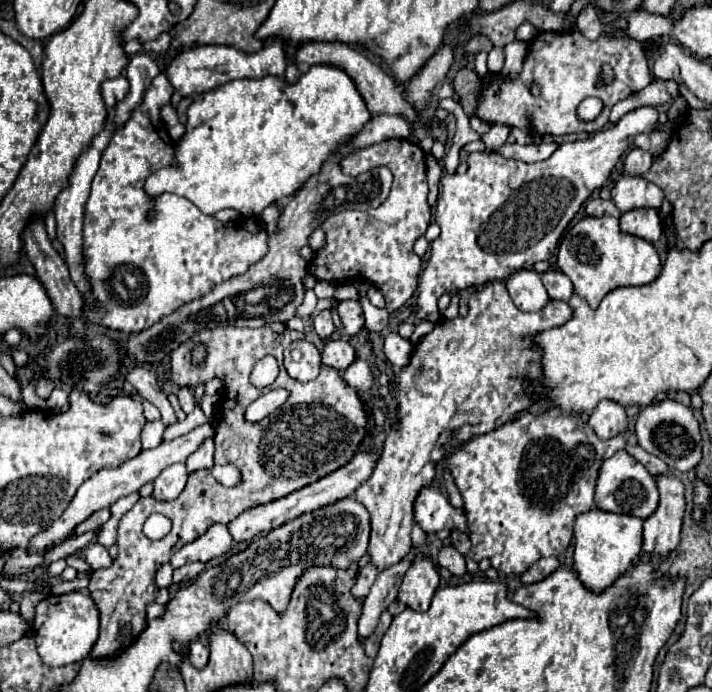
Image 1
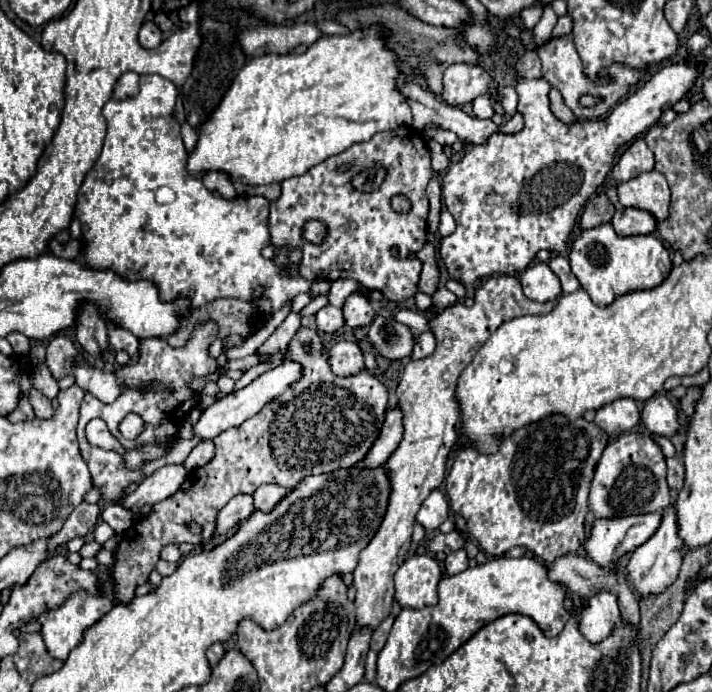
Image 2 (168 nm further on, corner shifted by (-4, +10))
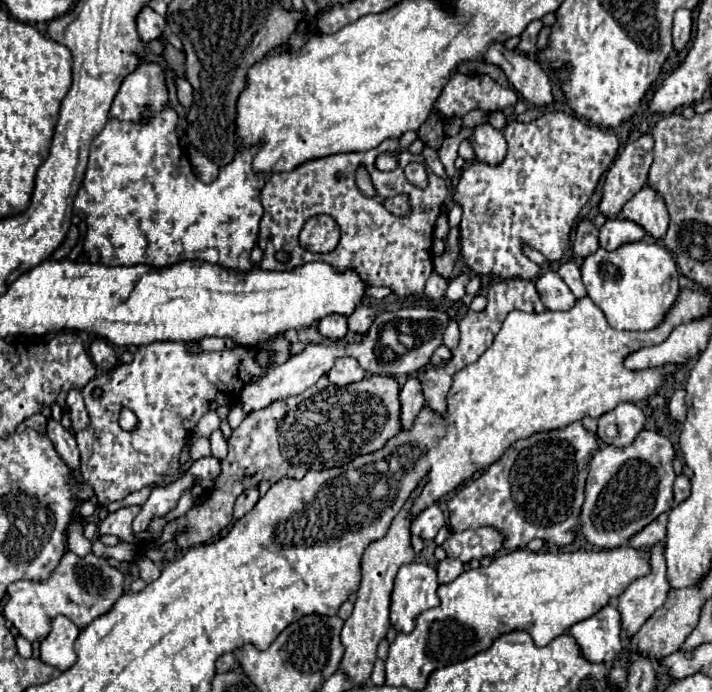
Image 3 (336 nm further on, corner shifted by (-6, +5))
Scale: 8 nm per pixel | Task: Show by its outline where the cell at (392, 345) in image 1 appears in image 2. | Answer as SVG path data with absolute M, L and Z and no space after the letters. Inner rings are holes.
M424 332L420 336L416 336L416 346L414 346L414 354L412 358L418 360L418 358L426 358L434 352L436 348L436 340L434 340L434 334L432 332Z

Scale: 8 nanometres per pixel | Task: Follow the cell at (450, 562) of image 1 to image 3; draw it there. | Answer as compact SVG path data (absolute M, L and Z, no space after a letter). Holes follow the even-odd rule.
M446 557L438 563L438 583L450 583L464 573L464 563L454 557Z

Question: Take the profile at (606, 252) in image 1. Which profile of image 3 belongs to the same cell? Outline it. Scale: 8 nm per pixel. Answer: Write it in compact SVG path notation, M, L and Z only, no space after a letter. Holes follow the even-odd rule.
M642 239L626 243L616 251L600 247L582 261L582 281L588 297L602 309L614 329L648 331L654 329L678 297L678 267L664 245Z

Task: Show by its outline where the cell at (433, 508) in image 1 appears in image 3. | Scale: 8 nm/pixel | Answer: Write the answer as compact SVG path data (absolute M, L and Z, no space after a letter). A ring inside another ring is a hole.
M432 503L420 515L416 515L412 519L410 531L414 535L420 535L422 539L434 539L436 533L440 531L440 527L444 527L444 525L446 525L446 519L444 519L444 513L442 513L440 505Z

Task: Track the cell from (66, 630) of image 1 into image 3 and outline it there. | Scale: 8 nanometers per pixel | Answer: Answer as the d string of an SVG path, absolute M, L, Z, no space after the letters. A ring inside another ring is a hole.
M58 615L52 621L50 635L42 641L40 659L48 665L58 667L60 671L70 669L76 663L74 641L78 635L80 635L80 629L74 625L74 621L70 617Z

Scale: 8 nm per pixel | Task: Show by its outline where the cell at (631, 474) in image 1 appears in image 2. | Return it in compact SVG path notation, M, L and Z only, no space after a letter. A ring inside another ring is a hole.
M626 432L604 448L602 458L596 464L588 496L588 510L594 518L662 512L670 504L672 494L666 484L666 458L656 440L648 434Z

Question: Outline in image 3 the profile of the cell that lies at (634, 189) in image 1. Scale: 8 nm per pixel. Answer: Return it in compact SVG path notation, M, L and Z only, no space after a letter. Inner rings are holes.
M652 185L642 187L624 207L622 217L644 227L654 239L662 239L668 229L668 209Z

